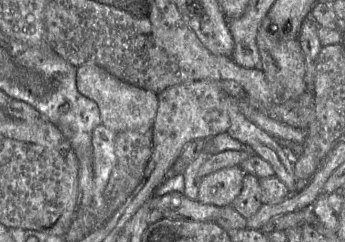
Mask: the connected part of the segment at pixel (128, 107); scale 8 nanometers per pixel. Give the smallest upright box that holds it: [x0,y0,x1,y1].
[76,64,158,133]

